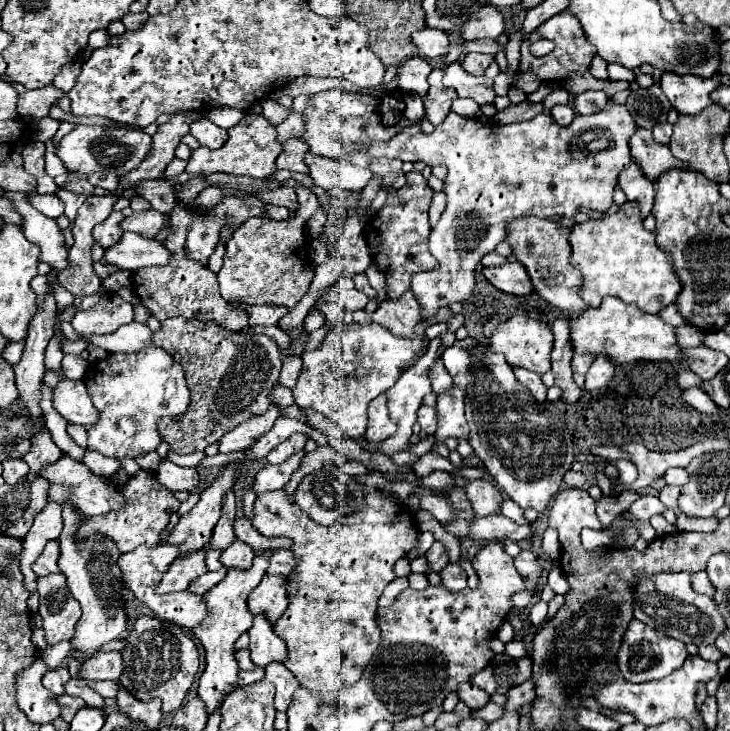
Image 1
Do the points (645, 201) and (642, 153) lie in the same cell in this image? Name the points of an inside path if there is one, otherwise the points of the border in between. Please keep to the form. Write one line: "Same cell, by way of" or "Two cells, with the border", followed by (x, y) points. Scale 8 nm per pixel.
Two cells, with the border (631, 159), (634, 159), (640, 165), (640, 168), (642, 168), (642, 172), (646, 175), (646, 178), (649, 178), (651, 181), (655, 181)

